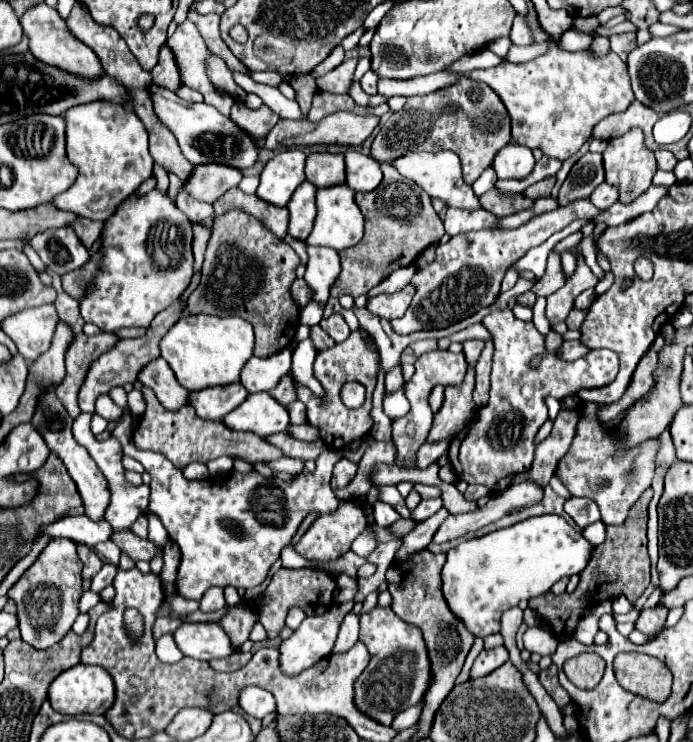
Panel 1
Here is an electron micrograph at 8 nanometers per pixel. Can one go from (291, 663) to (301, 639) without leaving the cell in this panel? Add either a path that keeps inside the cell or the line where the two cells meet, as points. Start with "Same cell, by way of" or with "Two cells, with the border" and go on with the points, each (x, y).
Same cell, by way of (295, 651)

